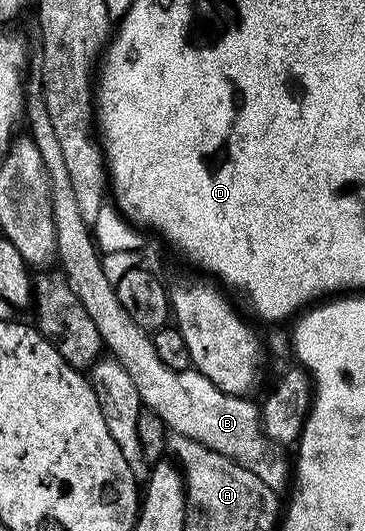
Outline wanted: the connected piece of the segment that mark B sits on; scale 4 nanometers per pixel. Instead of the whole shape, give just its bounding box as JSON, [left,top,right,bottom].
[25,80,293,491]

